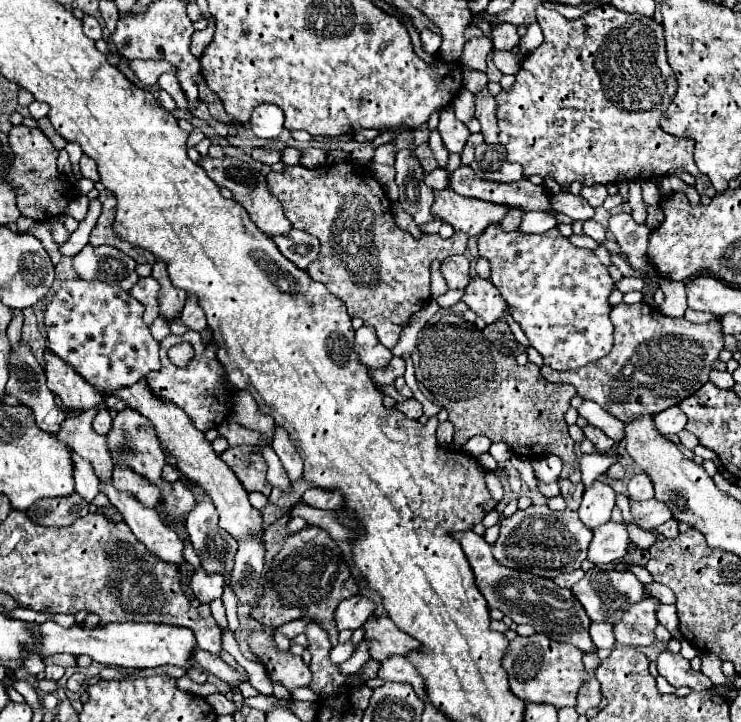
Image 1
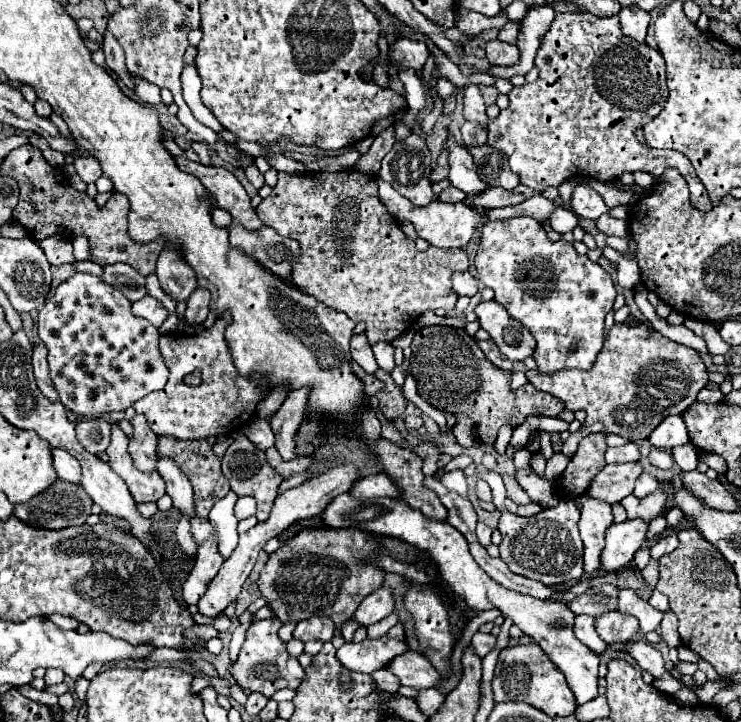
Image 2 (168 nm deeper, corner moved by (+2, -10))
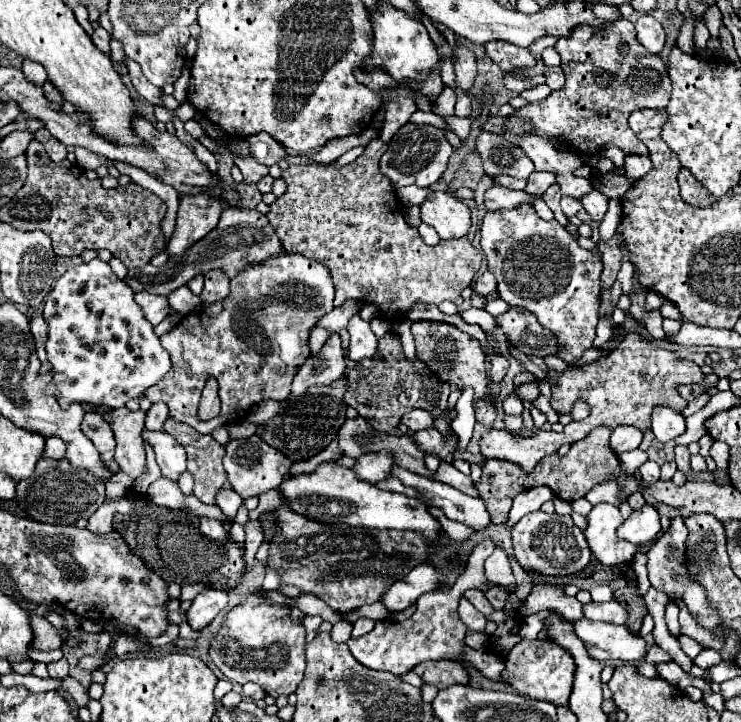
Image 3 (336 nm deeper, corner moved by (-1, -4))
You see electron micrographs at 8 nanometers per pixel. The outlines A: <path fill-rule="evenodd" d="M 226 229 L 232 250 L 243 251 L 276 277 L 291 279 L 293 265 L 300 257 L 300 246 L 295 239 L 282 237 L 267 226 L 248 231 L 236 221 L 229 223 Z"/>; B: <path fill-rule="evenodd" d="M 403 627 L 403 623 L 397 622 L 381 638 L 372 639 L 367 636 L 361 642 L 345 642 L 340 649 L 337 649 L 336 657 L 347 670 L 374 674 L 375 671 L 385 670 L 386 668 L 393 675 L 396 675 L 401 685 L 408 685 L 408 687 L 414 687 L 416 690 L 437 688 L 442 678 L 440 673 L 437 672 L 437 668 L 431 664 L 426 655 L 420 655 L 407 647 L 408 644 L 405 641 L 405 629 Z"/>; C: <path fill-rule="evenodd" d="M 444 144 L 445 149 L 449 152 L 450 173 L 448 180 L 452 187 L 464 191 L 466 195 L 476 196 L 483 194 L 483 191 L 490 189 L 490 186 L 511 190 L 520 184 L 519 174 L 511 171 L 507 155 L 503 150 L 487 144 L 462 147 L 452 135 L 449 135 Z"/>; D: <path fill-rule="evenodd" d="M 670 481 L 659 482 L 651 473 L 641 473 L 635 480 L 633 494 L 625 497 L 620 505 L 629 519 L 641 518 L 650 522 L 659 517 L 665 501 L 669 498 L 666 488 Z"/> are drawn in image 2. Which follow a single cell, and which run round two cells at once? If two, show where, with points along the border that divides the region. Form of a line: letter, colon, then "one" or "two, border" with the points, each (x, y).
A: one
B: two, border (410, 650), (400, 654), (386, 668)
C: two, border (466, 146), (466, 150), (475, 165), (476, 173), (489, 186)
D: two, border (659, 482), (645, 497), (631, 494)

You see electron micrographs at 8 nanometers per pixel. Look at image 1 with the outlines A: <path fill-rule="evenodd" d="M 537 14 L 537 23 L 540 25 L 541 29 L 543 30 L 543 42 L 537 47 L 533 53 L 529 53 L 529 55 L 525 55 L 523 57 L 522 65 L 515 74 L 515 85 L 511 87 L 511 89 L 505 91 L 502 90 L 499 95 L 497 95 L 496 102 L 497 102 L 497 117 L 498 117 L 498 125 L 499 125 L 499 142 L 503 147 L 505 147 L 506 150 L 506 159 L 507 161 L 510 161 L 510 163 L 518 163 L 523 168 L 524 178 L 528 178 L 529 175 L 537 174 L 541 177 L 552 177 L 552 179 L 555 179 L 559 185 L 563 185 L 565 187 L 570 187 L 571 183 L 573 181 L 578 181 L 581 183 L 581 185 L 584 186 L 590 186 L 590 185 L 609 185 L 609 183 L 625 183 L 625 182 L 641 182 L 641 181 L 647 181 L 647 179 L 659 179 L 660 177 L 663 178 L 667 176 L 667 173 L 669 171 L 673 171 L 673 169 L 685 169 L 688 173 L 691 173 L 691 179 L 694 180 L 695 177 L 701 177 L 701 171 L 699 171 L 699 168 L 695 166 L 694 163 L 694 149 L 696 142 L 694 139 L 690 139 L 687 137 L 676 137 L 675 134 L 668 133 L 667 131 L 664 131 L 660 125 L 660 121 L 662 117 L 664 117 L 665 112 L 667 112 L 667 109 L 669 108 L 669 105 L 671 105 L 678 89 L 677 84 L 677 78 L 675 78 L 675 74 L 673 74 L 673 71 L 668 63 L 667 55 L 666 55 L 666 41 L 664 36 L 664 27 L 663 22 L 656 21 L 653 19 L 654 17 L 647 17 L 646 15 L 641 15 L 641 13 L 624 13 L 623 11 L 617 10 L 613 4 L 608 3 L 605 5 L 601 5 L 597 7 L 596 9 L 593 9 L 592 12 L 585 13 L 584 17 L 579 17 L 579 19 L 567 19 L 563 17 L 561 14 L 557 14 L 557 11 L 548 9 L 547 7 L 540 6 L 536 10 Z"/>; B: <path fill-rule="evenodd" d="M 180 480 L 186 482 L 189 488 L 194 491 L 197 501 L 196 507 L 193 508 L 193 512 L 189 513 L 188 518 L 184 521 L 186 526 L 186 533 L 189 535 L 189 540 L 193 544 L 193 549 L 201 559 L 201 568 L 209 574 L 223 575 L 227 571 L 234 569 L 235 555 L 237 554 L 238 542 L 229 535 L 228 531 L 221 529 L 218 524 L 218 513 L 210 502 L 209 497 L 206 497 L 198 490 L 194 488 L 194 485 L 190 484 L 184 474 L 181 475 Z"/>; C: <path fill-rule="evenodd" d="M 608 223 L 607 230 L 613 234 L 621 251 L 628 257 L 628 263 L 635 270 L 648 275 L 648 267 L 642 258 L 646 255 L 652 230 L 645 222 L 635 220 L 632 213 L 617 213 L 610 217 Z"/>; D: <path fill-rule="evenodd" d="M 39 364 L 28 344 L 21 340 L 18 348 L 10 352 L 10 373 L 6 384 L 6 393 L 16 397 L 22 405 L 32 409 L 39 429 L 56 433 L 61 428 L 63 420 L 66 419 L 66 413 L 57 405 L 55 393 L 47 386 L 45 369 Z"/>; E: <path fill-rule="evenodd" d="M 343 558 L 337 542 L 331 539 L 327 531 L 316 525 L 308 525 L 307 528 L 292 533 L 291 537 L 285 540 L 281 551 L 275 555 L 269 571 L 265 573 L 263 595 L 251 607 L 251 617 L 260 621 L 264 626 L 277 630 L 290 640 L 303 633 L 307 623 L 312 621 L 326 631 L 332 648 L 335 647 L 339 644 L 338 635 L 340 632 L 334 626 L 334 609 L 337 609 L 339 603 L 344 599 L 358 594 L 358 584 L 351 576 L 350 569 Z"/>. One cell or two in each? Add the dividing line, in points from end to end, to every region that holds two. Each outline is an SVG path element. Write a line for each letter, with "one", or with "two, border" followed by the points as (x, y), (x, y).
A: one
B: one
C: one
D: one
E: two, border (311, 620), (307, 617), (297, 617), (294, 620), (284, 622), (277, 629)

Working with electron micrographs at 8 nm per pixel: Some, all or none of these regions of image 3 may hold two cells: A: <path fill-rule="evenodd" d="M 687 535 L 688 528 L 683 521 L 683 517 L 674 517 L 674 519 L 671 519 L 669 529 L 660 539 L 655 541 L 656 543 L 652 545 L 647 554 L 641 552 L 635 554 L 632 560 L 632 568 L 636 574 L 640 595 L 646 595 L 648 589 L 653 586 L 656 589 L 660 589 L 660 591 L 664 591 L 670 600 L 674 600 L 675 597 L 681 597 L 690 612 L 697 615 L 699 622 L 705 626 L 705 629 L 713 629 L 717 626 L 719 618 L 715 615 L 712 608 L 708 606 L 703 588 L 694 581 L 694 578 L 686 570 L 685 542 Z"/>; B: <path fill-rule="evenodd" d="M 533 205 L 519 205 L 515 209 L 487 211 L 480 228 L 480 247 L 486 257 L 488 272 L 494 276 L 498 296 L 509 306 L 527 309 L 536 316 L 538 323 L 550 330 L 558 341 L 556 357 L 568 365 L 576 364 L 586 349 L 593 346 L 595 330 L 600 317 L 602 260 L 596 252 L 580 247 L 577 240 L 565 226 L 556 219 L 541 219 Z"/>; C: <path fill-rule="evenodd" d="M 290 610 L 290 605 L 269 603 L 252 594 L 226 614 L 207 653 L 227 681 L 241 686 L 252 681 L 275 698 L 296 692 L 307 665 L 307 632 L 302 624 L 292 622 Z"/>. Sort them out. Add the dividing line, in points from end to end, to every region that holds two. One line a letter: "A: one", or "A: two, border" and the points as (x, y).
A: two, border (647, 554), (646, 569), (651, 585)
B: one
C: one

